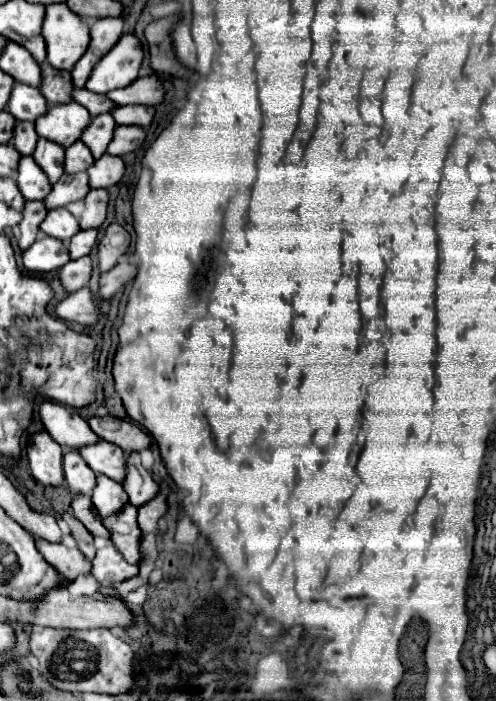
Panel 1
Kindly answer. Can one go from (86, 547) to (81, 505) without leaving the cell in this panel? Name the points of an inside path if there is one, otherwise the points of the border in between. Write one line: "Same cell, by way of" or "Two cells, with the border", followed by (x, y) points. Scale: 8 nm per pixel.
Two cells, with the border (69, 511), (71, 511), (71, 513), (78, 520), (80, 520), (80, 522), (83, 522), (86, 525), (86, 528), (93, 534), (93, 537)

